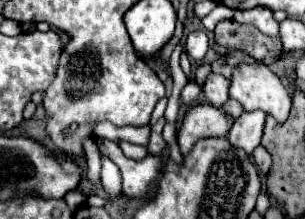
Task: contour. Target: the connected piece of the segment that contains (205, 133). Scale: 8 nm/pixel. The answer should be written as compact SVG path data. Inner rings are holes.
M210 103L192 105L186 111L182 125L178 127L180 151L186 155L198 139L226 135L230 125L232 125L232 117L228 119L228 113L224 109L216 109Z

